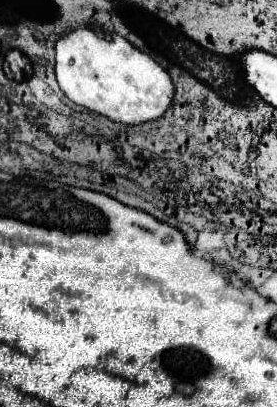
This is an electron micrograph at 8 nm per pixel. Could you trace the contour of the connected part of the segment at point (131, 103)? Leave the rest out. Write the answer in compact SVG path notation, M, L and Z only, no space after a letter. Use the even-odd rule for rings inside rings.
M77 25L73 33L55 41L55 73L59 87L73 103L125 125L153 121L173 101L173 81L155 59L133 47L125 37L117 33L103 37L87 25Z

